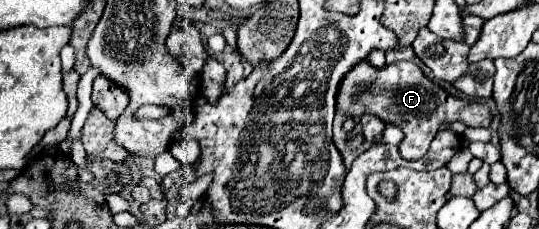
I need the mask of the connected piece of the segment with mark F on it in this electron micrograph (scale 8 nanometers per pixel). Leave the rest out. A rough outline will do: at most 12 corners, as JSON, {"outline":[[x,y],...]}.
{"outline":[[411,61],[357,63],[337,111],[367,113],[405,133],[421,159],[441,123],[491,125],[487,105],[463,101]]}

